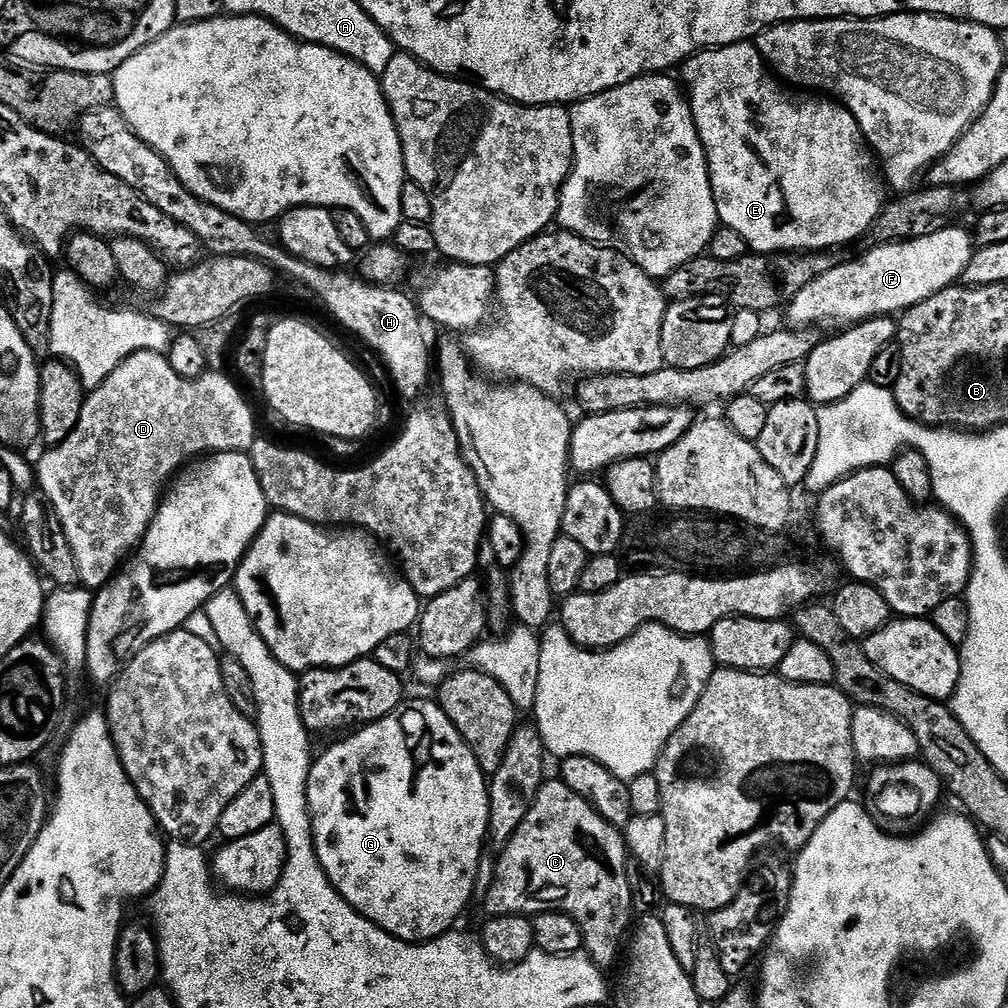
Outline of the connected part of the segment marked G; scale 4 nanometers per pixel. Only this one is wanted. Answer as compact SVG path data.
M405 699L389 716L363 725L353 736L345 738L341 744L328 748L317 755L312 762L312 773L308 779L308 806L314 810L312 835L316 837L318 862L326 878L338 890L338 894L359 916L365 916L394 938L407 940L409 944L423 944L425 940L436 940L453 927L452 924L464 912L468 903L473 903L475 876L478 874L479 858L486 849L488 840L488 819L490 810L490 784L485 772L480 769L474 754L458 730L446 718L439 703L428 700Z

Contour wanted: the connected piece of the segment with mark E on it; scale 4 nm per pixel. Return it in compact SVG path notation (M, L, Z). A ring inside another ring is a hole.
M752 42L731 44L721 48L706 48L702 52L695 52L689 60L684 61L682 71L684 71L682 84L686 89L688 103L692 105L692 117L708 159L708 177L714 194L714 202L717 204L719 223L730 230L738 230L738 234L742 234L742 238L752 252L836 250L844 246L840 244L852 244L859 236L867 237L871 233L872 225L875 224L882 207L882 199L880 200L882 176L875 163L868 164L869 153L866 151L866 141L863 134L860 133L860 127L854 114L850 114L848 108L827 95L809 94L804 90L793 90L791 87L785 86L775 75L770 74L755 43Z

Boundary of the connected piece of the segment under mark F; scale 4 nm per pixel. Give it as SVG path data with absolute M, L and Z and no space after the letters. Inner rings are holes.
M960 227L943 228L934 234L926 234L913 240L876 244L865 256L860 256L857 260L845 259L844 263L834 270L822 274L822 278L814 278L810 286L803 288L792 299L786 308L789 320L787 323L792 326L821 326L820 324L832 324L837 320L840 326L852 326L861 320L871 320L873 316L903 313L926 298L953 287L963 277L974 251L973 233Z

